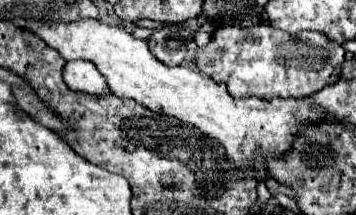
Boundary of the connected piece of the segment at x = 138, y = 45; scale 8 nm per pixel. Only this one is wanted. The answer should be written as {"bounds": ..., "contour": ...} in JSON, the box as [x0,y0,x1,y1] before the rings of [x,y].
{"bounds":[27,18,309,166],"contour":[[[83,18],[77,22],[57,22],[45,24],[39,20],[27,20],[27,32],[39,36],[47,46],[55,48],[65,60],[89,60],[97,66],[97,70],[107,78],[111,92],[117,96],[127,96],[143,106],[165,112],[169,116],[179,118],[181,122],[197,126],[203,134],[211,138],[219,138],[225,146],[229,160],[235,166],[251,164],[255,148],[261,148],[261,160],[265,160],[267,152],[283,154],[289,150],[289,142],[293,142],[293,134],[297,134],[297,122],[309,120],[309,106],[305,100],[261,100],[255,96],[249,98],[233,98],[227,92],[225,84],[217,84],[207,74],[201,74],[195,68],[187,66],[167,66],[153,58],[145,40],[133,38],[119,26],[109,26],[101,20]]]}

